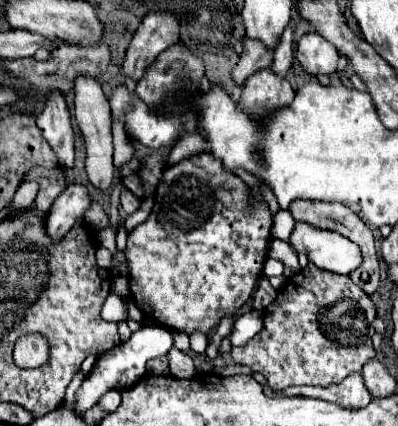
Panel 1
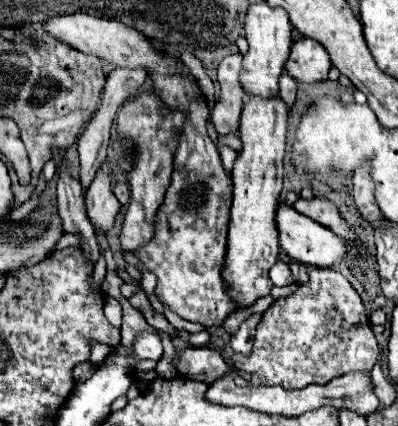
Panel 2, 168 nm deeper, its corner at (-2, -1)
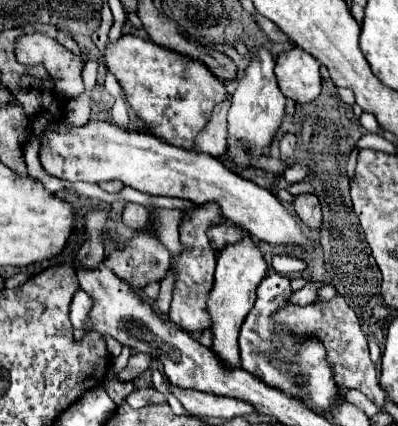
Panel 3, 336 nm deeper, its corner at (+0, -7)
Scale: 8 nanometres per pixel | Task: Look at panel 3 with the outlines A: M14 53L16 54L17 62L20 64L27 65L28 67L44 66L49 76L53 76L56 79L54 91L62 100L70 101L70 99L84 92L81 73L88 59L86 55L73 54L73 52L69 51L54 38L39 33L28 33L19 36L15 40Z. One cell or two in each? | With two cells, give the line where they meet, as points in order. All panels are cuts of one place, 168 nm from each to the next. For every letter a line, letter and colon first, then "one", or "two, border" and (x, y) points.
A: one

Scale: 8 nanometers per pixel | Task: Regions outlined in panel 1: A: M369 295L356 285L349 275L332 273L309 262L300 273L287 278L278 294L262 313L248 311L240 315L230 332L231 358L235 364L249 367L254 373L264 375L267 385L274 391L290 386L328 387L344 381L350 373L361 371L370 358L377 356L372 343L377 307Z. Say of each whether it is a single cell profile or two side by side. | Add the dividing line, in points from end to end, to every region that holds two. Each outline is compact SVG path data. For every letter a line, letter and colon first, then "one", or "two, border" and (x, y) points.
A: two, border (264, 319), (263, 327), (247, 343), (233, 347)

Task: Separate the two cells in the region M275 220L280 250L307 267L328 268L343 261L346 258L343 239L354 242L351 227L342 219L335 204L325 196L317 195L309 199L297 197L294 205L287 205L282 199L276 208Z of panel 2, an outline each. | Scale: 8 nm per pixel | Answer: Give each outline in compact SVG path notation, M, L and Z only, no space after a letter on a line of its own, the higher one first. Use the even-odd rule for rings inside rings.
M317 195L309 199L297 197L293 208L300 214L315 220L317 224L325 226L341 239L354 242L354 233L351 227L342 219L335 204L327 200L325 196Z
M284 199L278 203L275 220L280 250L288 254L293 261L300 261L307 267L328 268L346 258L346 245L341 237L332 233L325 226L317 224L315 220L300 214L293 208L293 205L287 205Z

